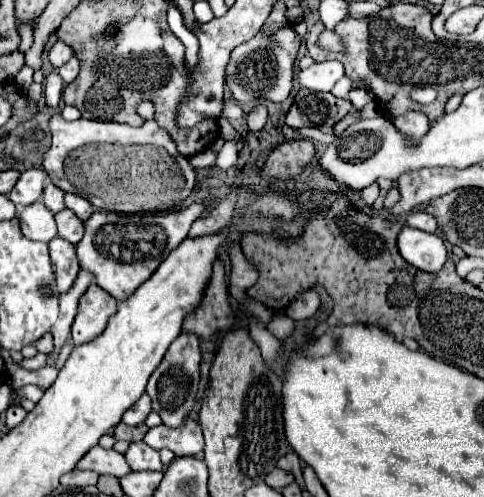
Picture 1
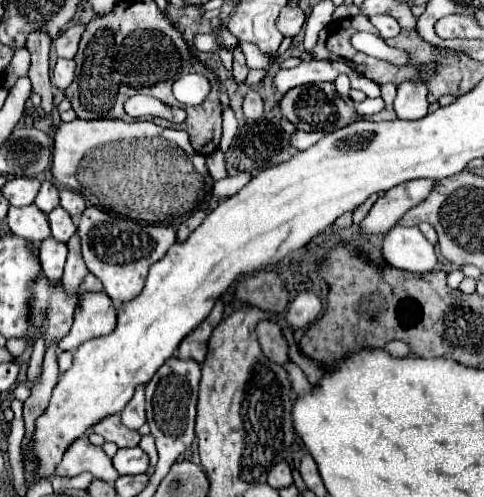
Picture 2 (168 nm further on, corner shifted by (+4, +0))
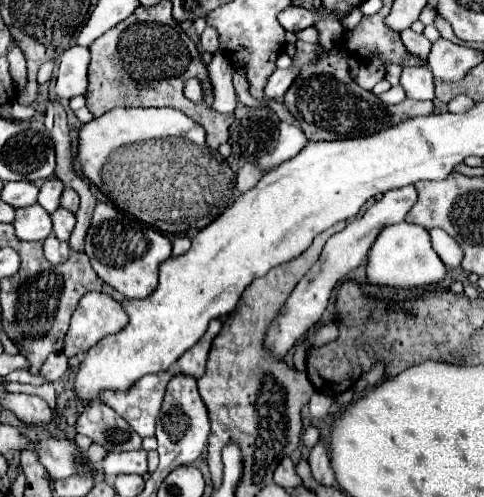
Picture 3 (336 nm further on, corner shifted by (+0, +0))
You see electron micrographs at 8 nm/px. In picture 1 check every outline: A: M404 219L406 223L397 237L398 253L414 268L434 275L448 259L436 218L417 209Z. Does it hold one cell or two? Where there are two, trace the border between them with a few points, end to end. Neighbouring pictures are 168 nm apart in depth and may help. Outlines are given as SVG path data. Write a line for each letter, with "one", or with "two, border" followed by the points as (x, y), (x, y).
A: two, border (404, 224), (424, 231), (439, 233)

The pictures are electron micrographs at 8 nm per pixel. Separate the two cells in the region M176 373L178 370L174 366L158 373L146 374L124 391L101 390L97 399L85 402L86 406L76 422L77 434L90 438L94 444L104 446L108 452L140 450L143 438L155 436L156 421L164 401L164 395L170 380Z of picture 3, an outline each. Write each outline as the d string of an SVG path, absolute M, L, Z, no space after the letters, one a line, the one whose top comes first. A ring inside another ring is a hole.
M174 366L173 368L158 373L146 374L124 391L113 389L101 390L97 399L100 402L106 403L106 405L110 406L119 416L122 416L142 439L155 436L156 421L158 420L164 401L164 395L170 380L174 378L176 373L178 373L178 370L176 366Z
M98 399L89 400L85 404L76 422L77 434L90 438L94 444L104 446L108 452L142 448L142 437L110 406Z

